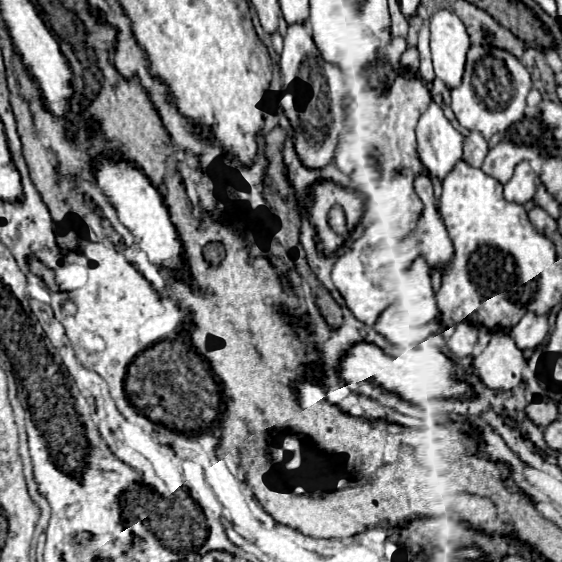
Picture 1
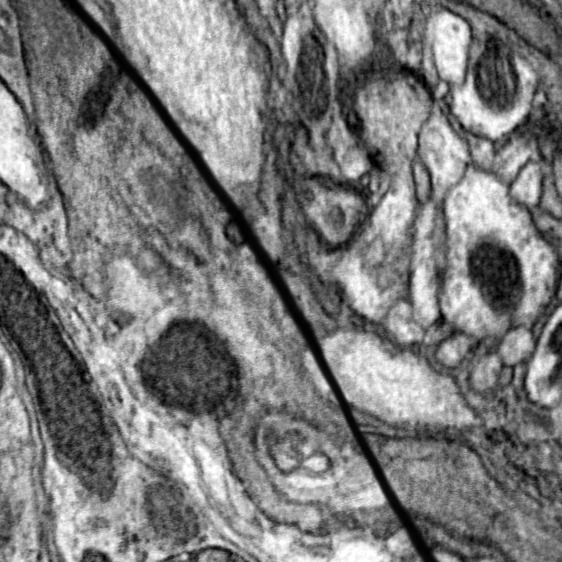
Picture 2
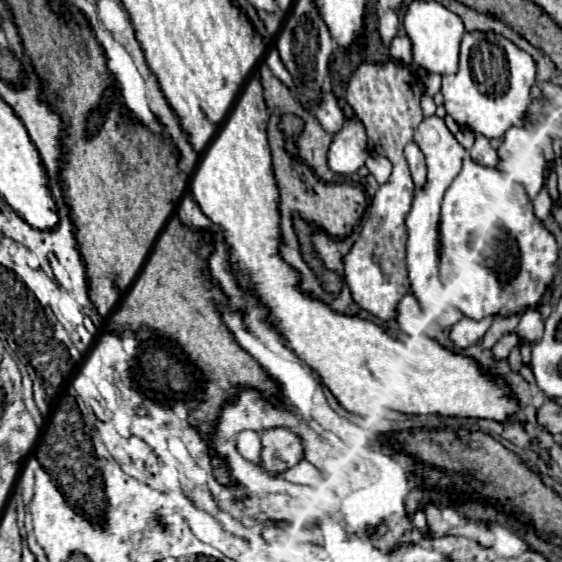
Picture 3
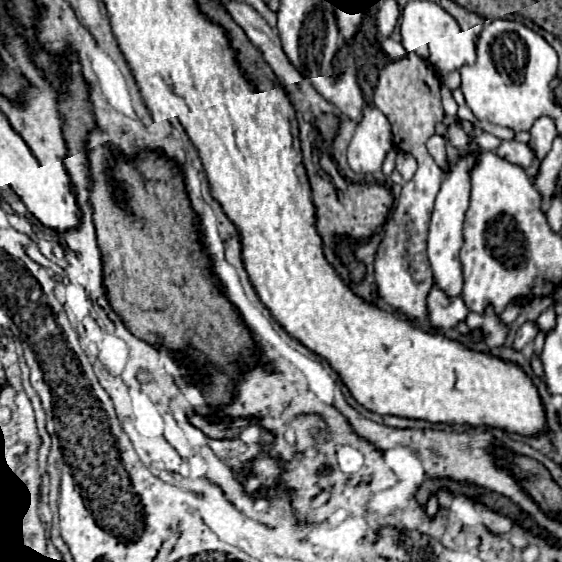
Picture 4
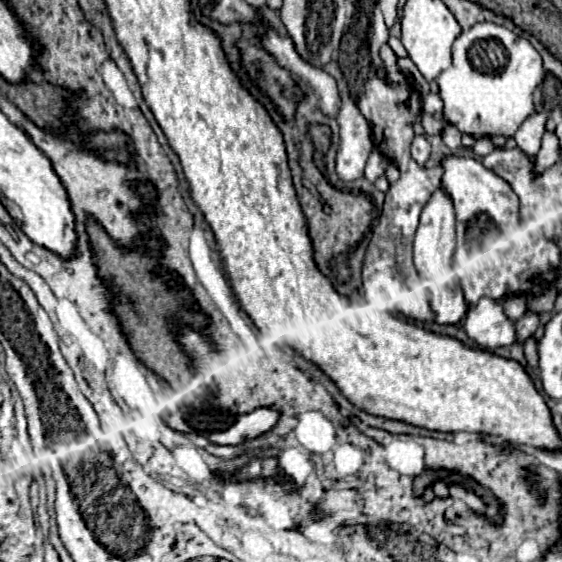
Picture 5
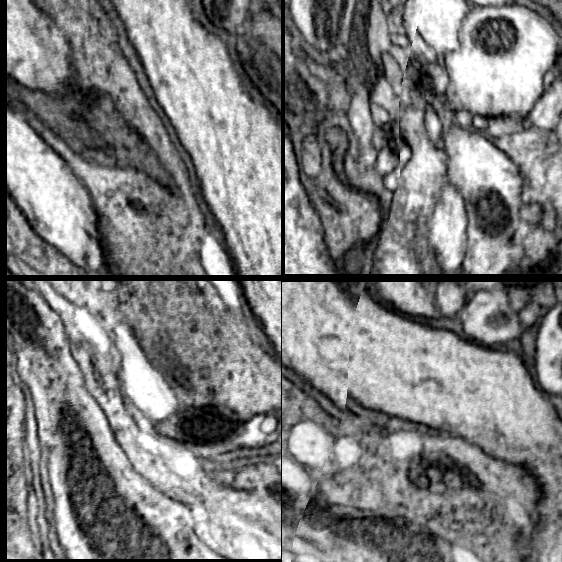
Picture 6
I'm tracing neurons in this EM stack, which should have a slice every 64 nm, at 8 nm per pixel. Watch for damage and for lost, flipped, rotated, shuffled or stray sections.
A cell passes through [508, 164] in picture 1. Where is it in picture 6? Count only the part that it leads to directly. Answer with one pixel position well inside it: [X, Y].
[546, 113]

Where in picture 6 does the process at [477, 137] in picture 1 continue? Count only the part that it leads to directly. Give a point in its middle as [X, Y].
[535, 151]

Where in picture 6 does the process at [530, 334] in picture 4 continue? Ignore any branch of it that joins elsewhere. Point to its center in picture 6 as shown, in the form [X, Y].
[530, 313]

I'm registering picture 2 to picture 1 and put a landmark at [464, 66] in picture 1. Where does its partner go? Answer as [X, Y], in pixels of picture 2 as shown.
[468, 69]

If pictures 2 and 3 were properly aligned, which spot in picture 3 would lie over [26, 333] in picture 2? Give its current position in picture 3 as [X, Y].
[34, 347]

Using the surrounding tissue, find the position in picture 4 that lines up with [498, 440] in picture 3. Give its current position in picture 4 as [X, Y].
[509, 442]

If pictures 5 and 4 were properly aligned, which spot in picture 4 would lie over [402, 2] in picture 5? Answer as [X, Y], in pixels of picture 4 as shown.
[397, 3]

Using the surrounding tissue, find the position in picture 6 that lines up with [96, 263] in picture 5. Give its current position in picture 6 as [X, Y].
[107, 262]

